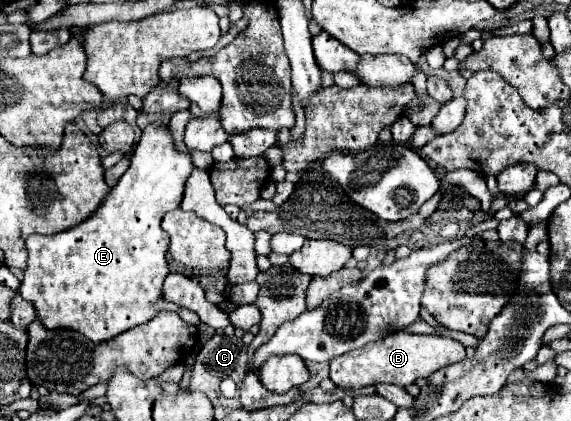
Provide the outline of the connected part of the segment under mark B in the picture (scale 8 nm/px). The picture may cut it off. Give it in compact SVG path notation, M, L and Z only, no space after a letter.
M392 332L392 336L386 336L384 340L366 344L364 348L352 350L336 360L330 362L330 378L340 388L364 388L374 386L380 382L392 382L396 386L408 386L414 384L418 378L426 378L438 368L460 362L466 356L466 348L452 338L440 338L440 336L428 336L428 334L412 334L412 332Z

